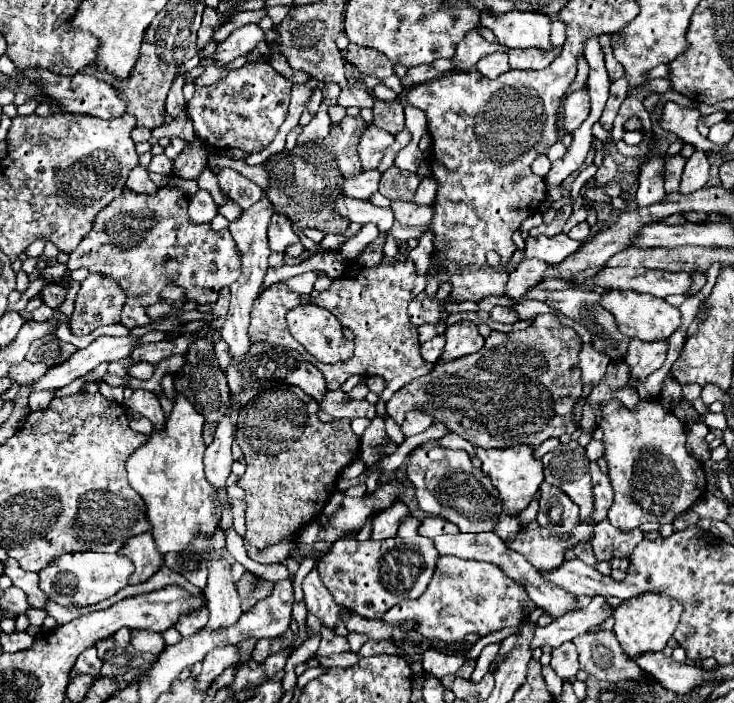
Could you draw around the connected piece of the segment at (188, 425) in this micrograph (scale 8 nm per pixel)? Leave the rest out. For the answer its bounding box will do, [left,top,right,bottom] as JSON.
[126,393,220,553]

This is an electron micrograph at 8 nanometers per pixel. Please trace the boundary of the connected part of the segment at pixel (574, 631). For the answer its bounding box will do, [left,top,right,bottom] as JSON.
[532,595,612,647]

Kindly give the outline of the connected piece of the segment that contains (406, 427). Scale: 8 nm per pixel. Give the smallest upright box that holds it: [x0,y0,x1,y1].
[400,411,432,437]

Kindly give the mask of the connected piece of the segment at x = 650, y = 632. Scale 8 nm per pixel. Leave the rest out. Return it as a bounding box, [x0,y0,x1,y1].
[614,593,682,659]

